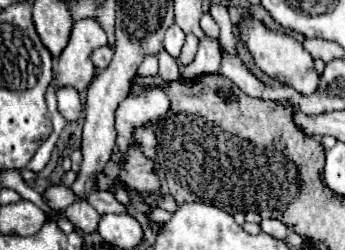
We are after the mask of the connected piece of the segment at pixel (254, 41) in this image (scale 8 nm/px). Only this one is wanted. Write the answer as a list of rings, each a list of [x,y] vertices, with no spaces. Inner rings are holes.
[[[244,16],[238,22],[238,32],[240,32],[242,44],[250,52],[250,56],[252,56],[252,60],[260,72],[264,72],[266,76],[270,76],[270,78],[274,78],[286,86],[292,86],[300,94],[312,94],[316,90],[318,72],[314,70],[312,56],[304,50],[300,40],[292,38],[290,34],[280,34],[280,32],[266,28],[266,24],[254,16]]]

